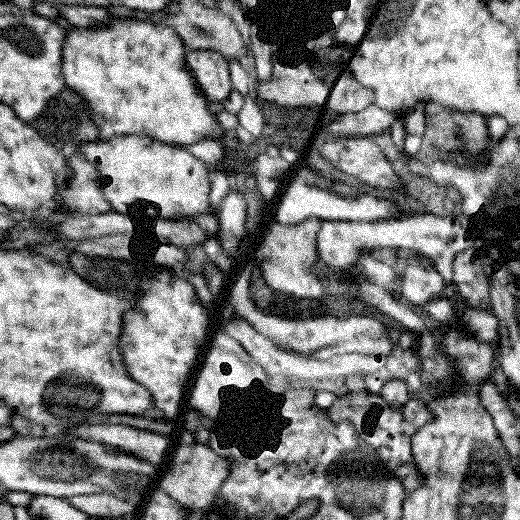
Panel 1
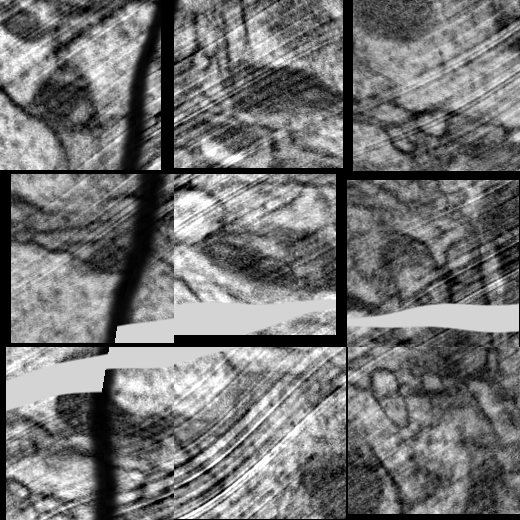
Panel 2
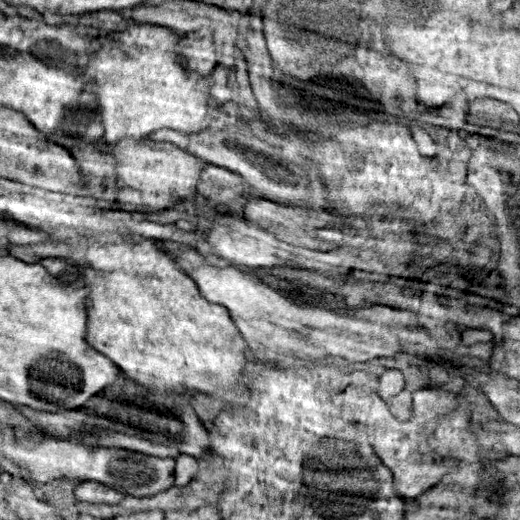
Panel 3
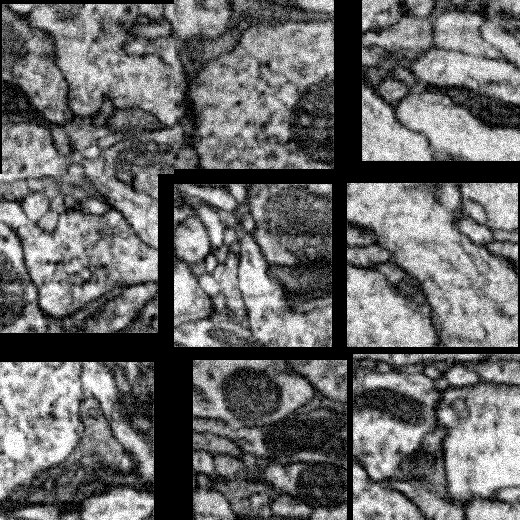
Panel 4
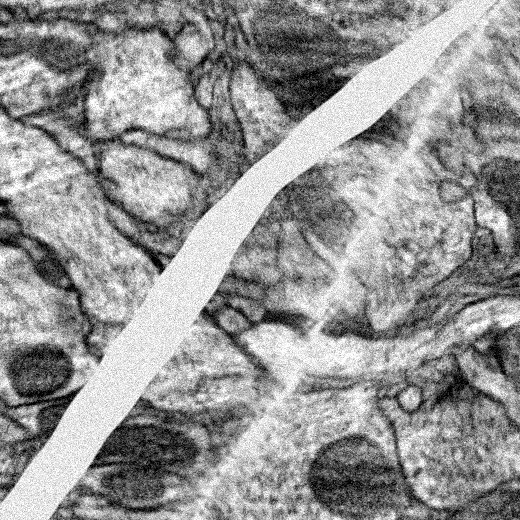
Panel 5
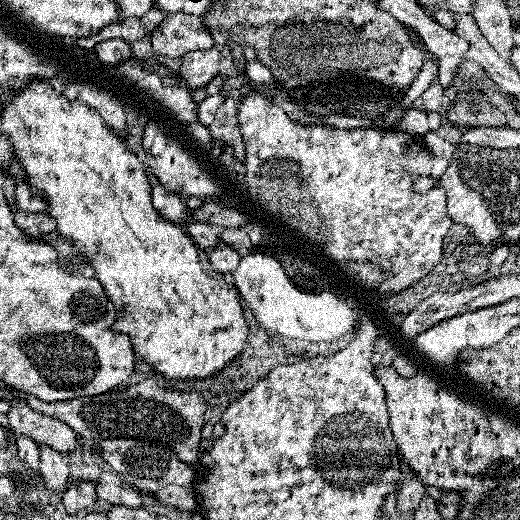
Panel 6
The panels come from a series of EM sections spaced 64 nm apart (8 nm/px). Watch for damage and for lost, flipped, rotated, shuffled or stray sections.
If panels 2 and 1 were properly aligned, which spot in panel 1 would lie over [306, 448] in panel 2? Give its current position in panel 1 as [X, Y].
[318, 442]

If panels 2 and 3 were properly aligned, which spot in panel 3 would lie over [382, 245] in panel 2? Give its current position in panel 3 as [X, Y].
[412, 250]

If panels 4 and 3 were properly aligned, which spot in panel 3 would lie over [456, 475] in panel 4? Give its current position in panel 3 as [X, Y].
[113, 124]

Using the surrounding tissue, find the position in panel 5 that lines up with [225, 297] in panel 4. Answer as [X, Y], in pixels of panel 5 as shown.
[217, 112]

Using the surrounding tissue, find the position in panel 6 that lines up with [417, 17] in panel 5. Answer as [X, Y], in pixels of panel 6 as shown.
[430, 15]

